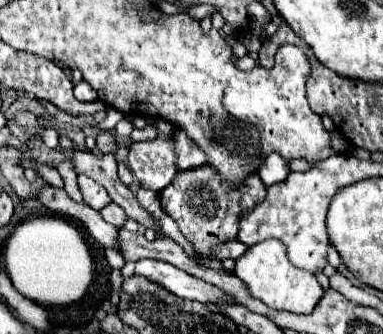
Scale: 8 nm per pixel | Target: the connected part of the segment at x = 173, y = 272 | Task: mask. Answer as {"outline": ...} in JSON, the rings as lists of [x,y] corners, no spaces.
{"outline":[[[154,258],[138,260],[136,274],[146,276],[148,280],[164,286],[168,292],[172,292],[184,300],[196,300],[202,304],[214,304],[214,300],[222,300],[224,304],[236,302],[230,294],[224,294],[218,286],[208,284],[200,278],[194,278],[188,272],[178,270],[176,266],[162,262],[162,260],[154,260]]]}

